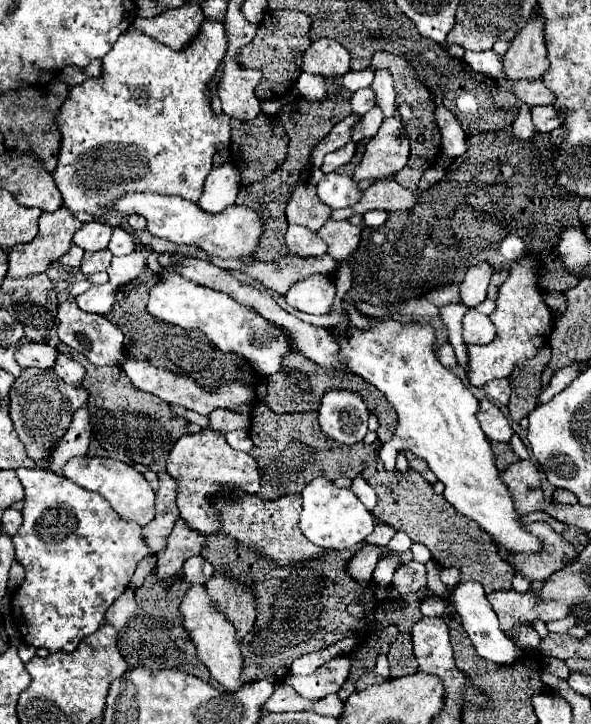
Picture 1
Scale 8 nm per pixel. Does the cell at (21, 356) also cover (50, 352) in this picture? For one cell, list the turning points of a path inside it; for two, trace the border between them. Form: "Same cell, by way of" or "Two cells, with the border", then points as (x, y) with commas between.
Same cell, by way of (27, 357)

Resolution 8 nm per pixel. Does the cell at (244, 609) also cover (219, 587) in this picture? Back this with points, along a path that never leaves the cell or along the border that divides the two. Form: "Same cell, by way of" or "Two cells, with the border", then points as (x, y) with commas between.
Same cell, by way of (232, 596)

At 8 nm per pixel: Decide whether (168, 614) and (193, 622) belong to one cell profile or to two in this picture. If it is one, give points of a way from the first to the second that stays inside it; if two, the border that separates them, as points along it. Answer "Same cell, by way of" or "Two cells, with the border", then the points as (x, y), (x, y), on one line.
Two cells, with the border (190, 587), (180, 603), (179, 612), (183, 617), (184, 629), (188, 632), (192, 643), (196, 646), (195, 652), (198, 659), (208, 668), (211, 674)

